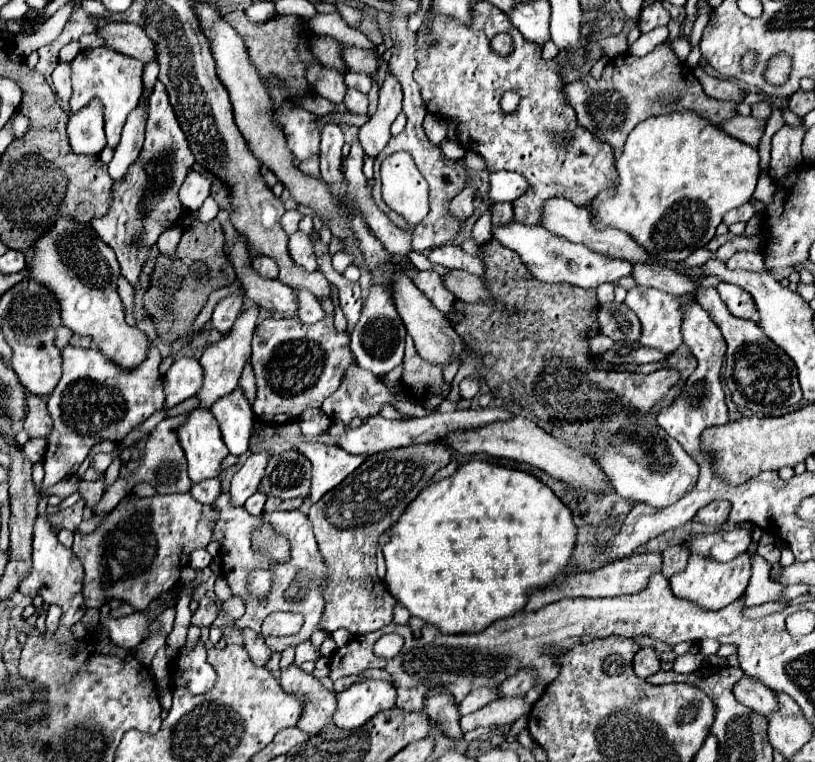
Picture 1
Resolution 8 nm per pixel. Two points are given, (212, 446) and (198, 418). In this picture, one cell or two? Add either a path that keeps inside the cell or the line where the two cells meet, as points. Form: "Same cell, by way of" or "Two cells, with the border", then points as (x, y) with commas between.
Same cell, by way of (201, 432)

